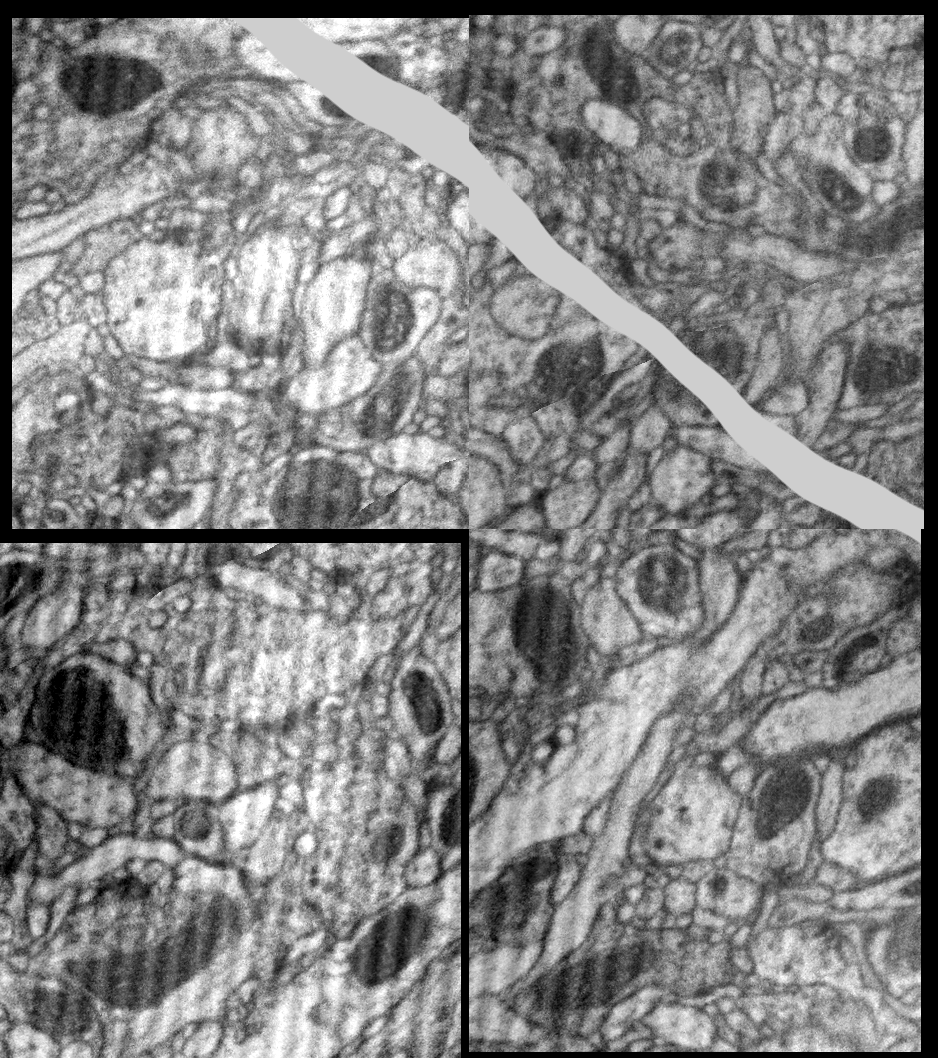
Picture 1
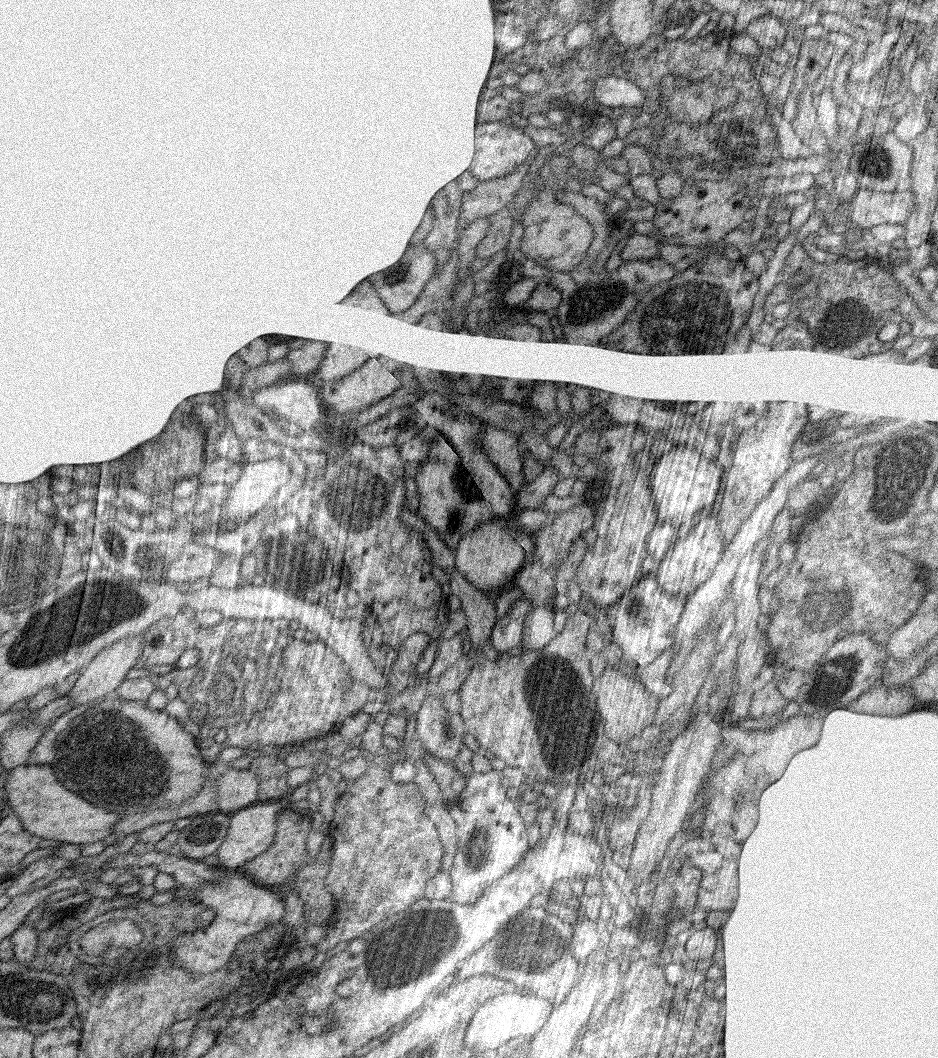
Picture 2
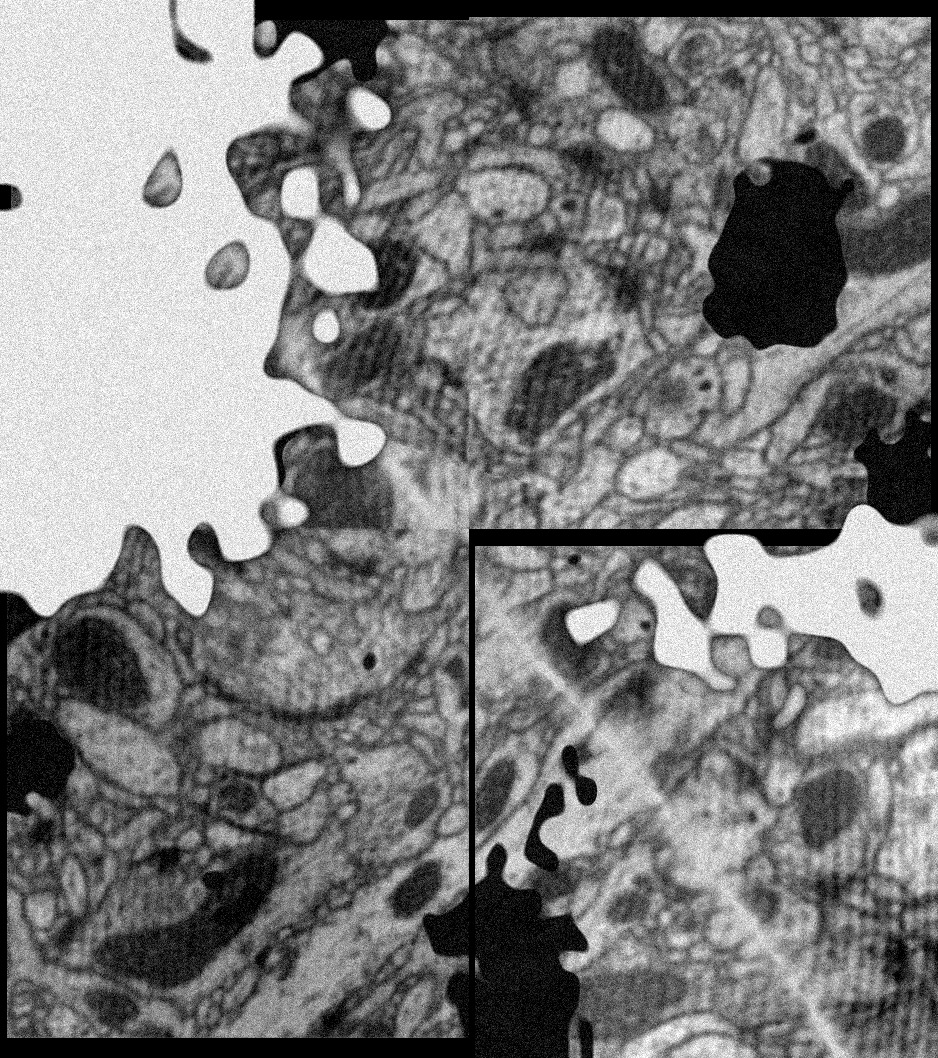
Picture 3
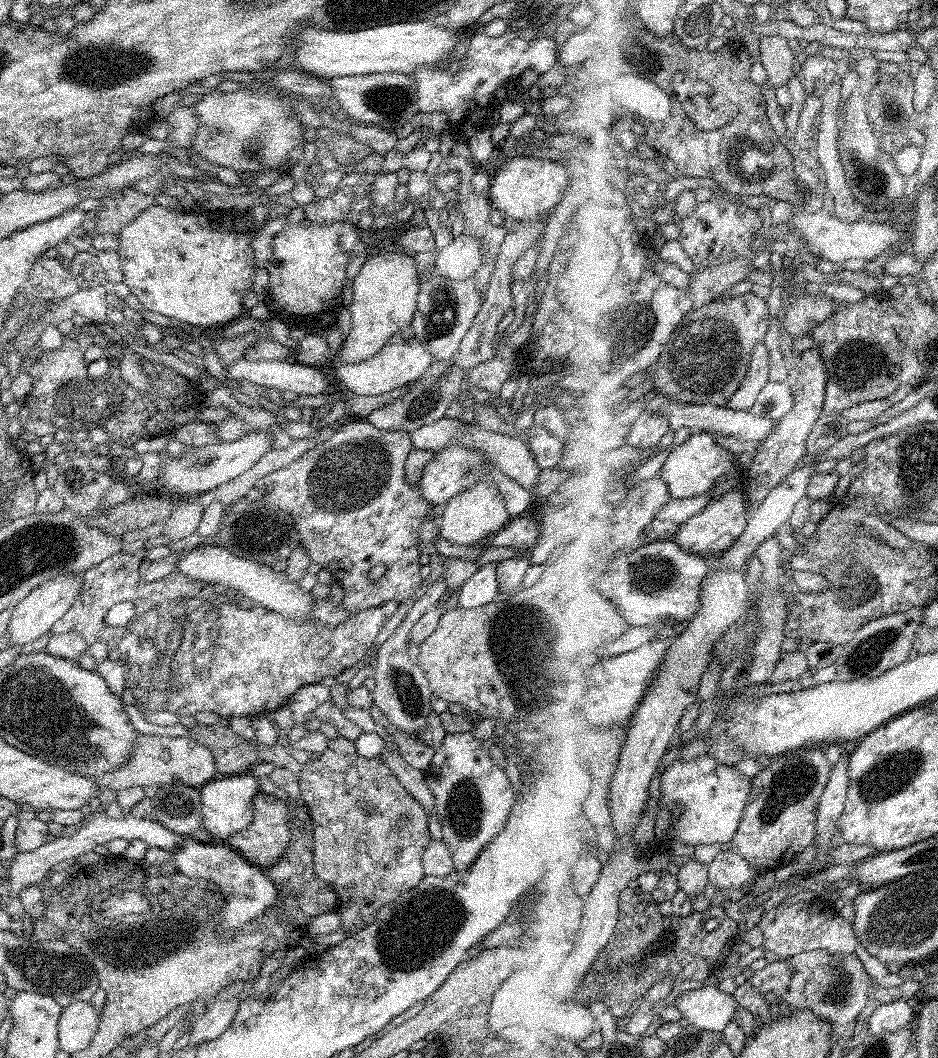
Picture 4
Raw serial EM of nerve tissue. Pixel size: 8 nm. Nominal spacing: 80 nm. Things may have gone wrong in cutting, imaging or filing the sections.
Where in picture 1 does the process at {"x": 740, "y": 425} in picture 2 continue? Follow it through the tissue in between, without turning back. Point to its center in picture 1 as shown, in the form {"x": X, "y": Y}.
{"x": 790, "y": 399}

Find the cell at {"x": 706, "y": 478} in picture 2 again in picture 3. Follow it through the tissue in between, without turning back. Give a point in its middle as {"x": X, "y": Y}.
{"x": 654, "y": 472}

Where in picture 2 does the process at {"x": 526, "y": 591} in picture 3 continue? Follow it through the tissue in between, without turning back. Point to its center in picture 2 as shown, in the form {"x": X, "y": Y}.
{"x": 510, "y": 631}

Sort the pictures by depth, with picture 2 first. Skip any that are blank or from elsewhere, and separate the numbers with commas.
2, 4, 1, 3

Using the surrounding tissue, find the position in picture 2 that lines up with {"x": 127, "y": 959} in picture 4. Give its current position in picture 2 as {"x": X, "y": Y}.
{"x": 107, "y": 987}

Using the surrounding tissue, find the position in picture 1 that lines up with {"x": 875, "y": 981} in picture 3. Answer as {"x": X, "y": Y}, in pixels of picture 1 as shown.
{"x": 808, "y": 963}

